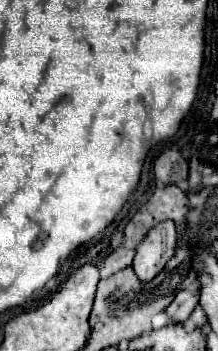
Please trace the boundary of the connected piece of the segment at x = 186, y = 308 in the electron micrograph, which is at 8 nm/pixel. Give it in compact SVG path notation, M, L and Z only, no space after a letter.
M180 291L176 299L166 307L166 313L174 323L184 323L196 305L198 305L198 291Z

